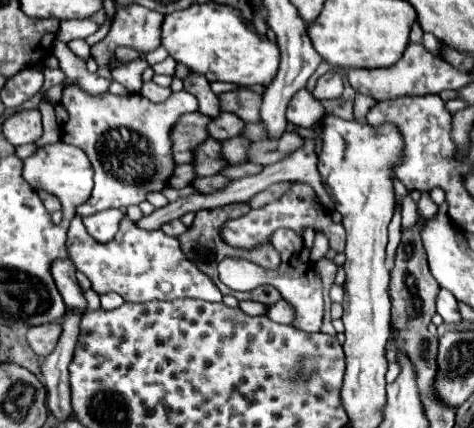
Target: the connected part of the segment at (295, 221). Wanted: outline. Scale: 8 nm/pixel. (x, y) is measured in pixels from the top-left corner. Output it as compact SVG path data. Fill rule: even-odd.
M295 182L279 200L275 200L275 202L271 202L271 204L259 208L259 210L249 210L241 218L227 220L221 226L219 236L221 236L223 242L227 242L233 248L253 250L253 248L257 248L261 244L269 244L273 232L279 230L279 228L289 228L299 236L303 236L305 228L313 228L315 232L319 230L321 234L327 236L329 248L333 248L337 254L341 254L343 248L345 248L345 228L331 220L331 214L319 204L319 198L317 198L315 190L309 184L303 184L303 182Z

